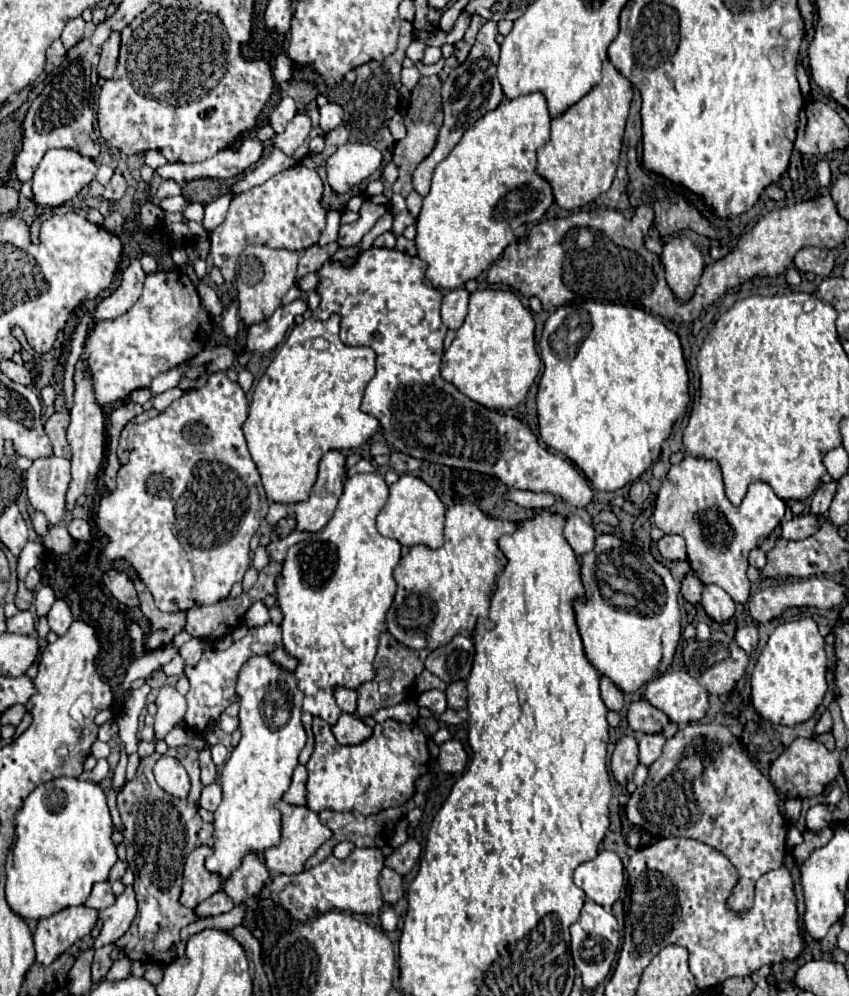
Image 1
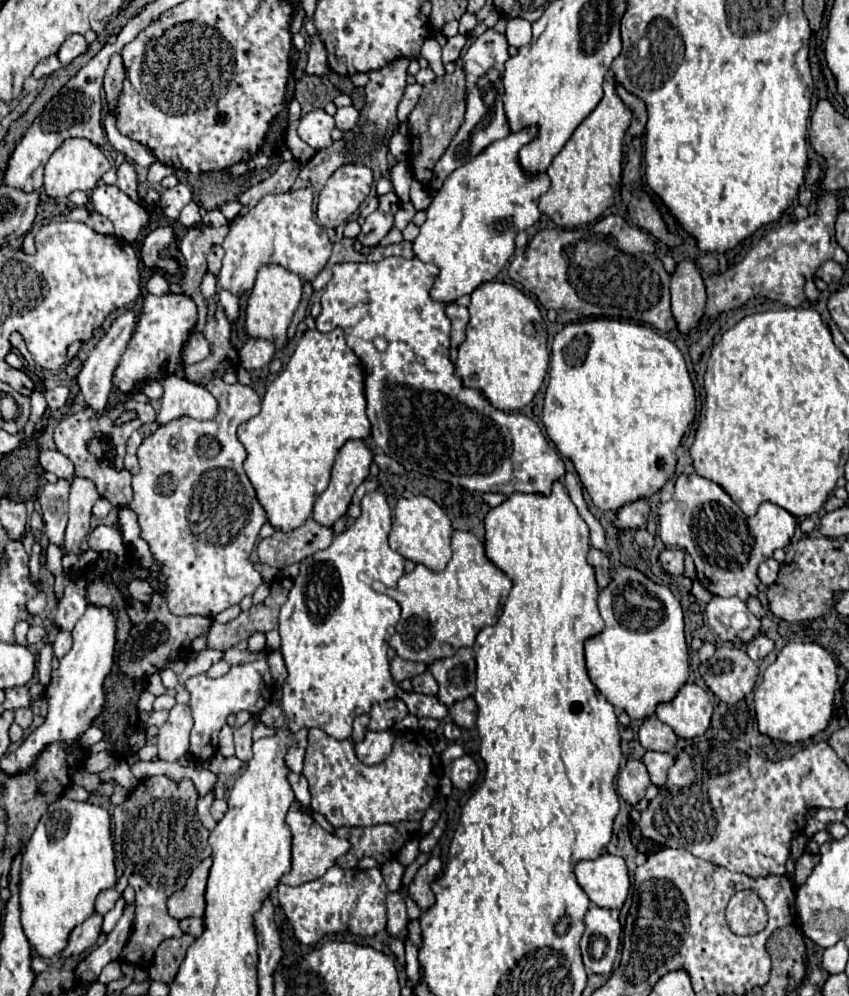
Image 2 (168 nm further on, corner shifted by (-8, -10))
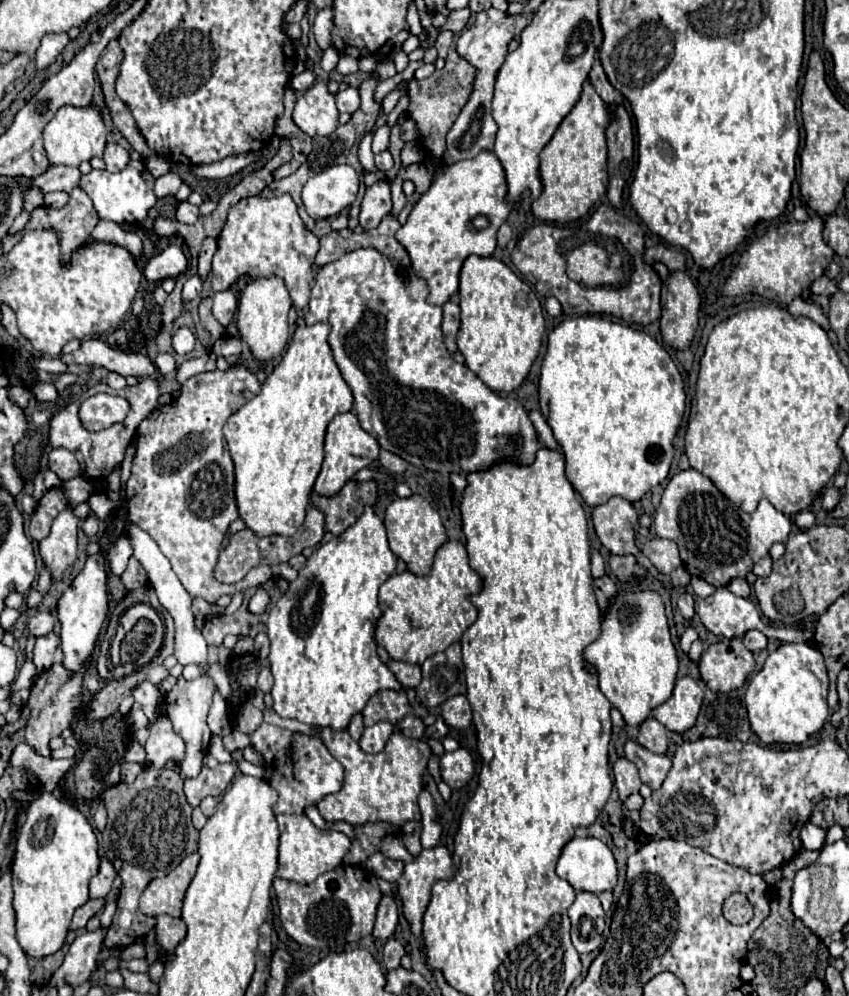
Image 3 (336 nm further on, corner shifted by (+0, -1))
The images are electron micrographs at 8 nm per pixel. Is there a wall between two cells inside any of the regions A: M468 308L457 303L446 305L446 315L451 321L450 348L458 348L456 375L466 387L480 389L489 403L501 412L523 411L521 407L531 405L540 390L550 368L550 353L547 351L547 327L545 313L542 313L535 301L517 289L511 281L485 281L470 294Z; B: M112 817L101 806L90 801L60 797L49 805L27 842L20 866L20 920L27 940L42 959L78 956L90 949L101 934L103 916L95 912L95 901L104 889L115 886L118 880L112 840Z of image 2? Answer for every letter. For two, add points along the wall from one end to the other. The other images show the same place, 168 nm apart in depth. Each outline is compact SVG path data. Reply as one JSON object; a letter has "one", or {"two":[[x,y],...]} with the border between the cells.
{"A":{"two":[[468,308],[469,319],[465,328],[465,338],[458,345],[458,348]]},"B":{"two":[[94,912],[70,933],[66,946],[59,953],[59,956]]}}

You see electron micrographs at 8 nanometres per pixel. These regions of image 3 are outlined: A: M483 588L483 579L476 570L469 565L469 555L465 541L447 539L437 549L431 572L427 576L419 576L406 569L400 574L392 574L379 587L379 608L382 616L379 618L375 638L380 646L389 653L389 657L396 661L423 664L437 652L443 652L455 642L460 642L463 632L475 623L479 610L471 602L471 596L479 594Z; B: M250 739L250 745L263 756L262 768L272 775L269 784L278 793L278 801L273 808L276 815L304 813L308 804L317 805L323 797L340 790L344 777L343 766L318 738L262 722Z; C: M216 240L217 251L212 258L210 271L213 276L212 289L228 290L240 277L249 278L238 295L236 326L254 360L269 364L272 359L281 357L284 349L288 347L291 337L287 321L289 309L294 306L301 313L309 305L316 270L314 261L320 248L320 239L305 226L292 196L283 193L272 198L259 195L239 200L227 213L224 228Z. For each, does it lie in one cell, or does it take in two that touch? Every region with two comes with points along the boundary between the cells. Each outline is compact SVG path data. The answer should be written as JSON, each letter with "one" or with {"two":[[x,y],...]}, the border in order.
{"A":"one","B":"one","C":{"two":[[249,280],[260,276],[278,275],[284,281],[292,305]]}}

